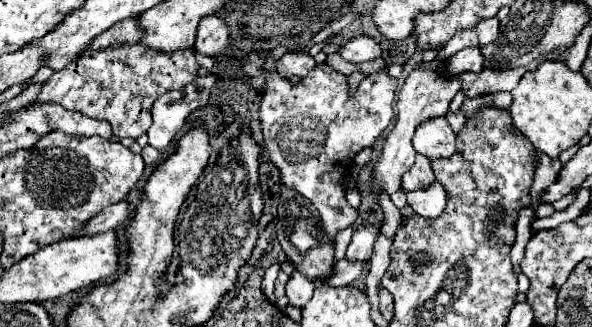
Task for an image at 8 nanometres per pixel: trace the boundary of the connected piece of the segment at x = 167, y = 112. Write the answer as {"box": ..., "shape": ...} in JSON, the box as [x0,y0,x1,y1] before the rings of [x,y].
{"box":[147,74,221,150],"shape":[[[207,74],[181,90],[159,96],[153,104],[153,124],[147,130],[149,146],[163,150],[185,126],[191,112],[209,106],[211,88],[215,88],[219,80],[221,78],[217,74]]]}

